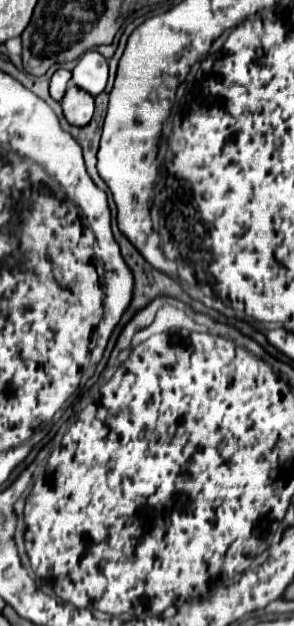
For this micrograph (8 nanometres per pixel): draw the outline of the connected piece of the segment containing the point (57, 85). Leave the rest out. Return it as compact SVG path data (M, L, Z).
M60 68L60 70L54 72L54 76L52 76L52 80L50 80L50 96L52 96L54 100L62 100L64 92L66 92L66 88L68 88L70 78L72 78L72 74L70 74L68 70L64 70L64 68Z

